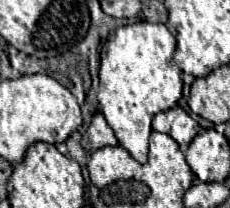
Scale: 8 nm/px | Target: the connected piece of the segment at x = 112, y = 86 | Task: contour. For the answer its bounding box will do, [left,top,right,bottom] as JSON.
[99,22,181,160]

